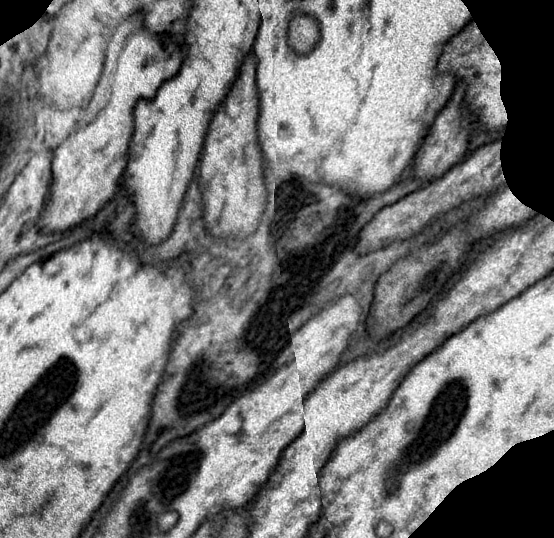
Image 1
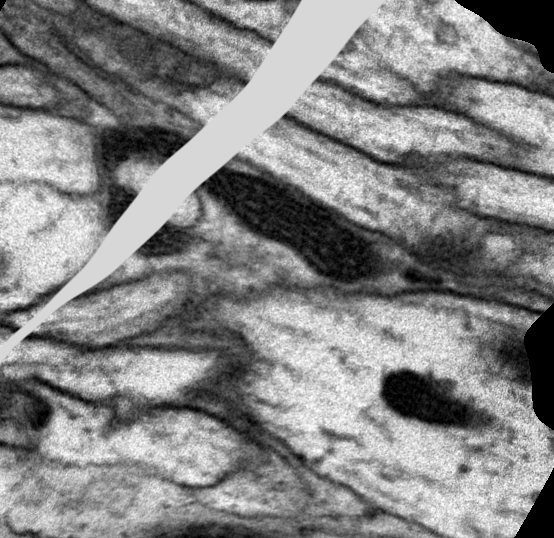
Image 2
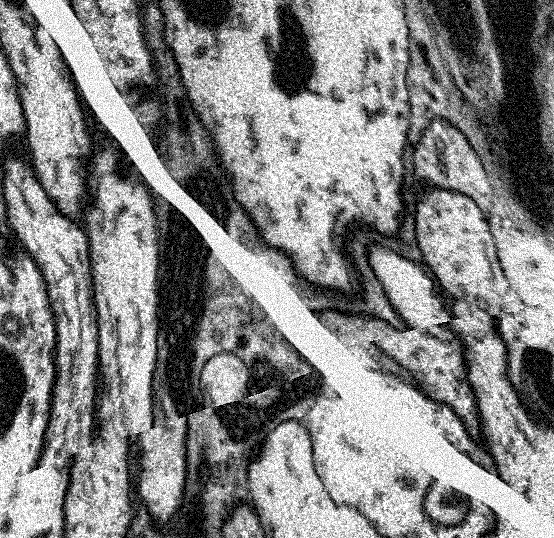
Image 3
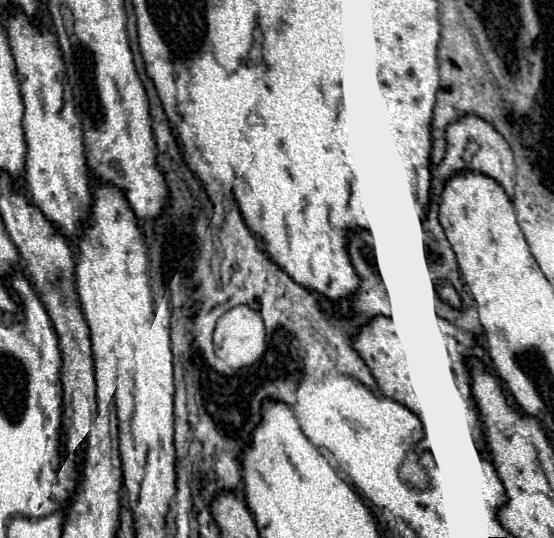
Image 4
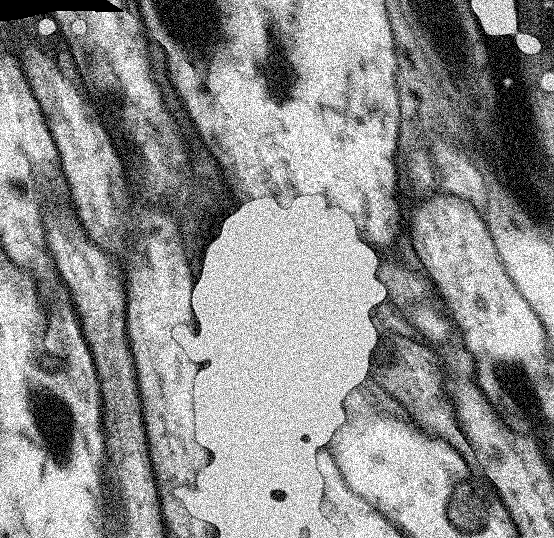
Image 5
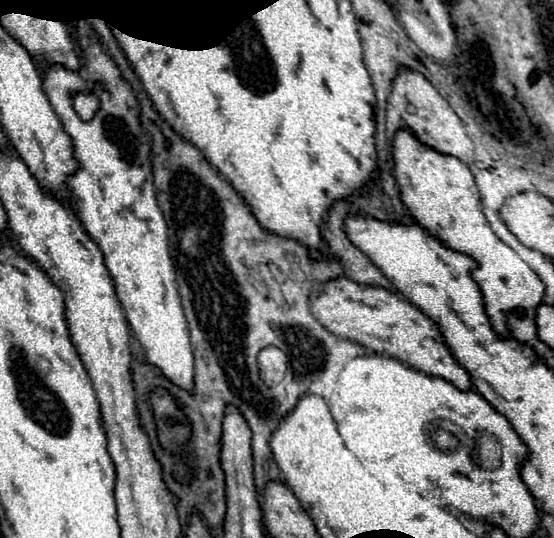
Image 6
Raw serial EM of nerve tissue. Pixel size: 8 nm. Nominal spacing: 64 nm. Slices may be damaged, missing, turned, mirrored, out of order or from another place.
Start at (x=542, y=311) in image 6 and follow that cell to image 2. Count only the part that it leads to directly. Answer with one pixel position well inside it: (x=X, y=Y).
(x=9, y=435)

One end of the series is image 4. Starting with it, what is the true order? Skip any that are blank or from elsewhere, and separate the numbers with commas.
4, 5, 3, 2, 6, 1

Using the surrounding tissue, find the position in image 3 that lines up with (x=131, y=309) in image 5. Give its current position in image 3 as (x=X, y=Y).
(x=97, y=283)

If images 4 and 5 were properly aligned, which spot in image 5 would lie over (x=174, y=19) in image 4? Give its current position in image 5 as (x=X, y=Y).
(x=190, y=32)

